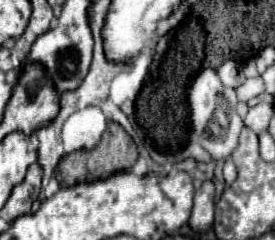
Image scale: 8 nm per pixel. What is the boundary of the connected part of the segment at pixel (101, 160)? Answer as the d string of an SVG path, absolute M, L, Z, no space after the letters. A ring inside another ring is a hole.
M108 122L108 128L106 132L102 134L102 140L92 148L92 150L76 150L68 156L64 156L58 164L58 180L60 180L60 186L66 188L66 186L72 186L76 182L92 182L92 180L98 180L98 178L104 178L116 170L126 170L126 168L132 168L134 162L138 158L138 150L136 150L136 144L134 140L128 136L128 132L116 124L116 122Z

